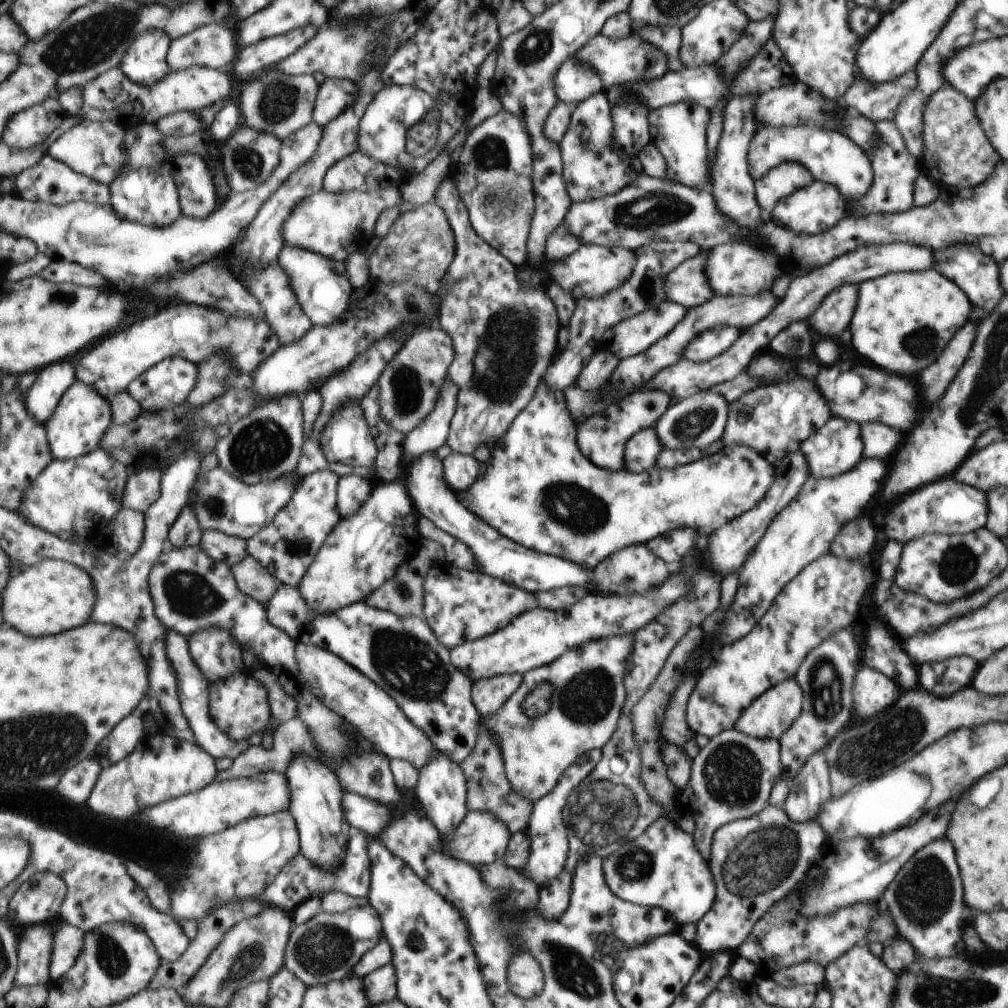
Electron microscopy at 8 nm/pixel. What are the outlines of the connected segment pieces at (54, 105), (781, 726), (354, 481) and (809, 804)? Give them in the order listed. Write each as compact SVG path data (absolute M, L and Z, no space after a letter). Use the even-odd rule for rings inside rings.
M50 97L42 104L32 106L32 108L24 110L20 114L17 114L17 116L14 116L8 123L3 138L12 148L20 148L20 150L24 150L24 148L34 148L34 146L44 144L44 142L64 124L64 120L69 116L65 106L62 106L61 99Z
M796 677L788 678L776 686L772 686L766 693L761 694L748 709L738 718L733 726L734 730L740 730L742 734L748 734L752 738L776 738L779 740L790 728L797 718L801 716L804 708L804 691Z
M344 475L339 484L339 507L343 518L356 514L368 500L372 488L368 479L357 475Z
M814 754L806 766L802 766L802 772L796 774L789 789L790 795L782 806L786 814L798 824L818 823L818 814L831 797L830 770L825 754Z

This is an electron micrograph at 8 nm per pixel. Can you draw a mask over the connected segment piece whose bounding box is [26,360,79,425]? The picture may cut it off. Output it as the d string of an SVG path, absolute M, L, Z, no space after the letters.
M62 361L47 366L39 372L38 382L26 396L28 410L34 418L47 425L56 414L64 394L78 382L77 365Z

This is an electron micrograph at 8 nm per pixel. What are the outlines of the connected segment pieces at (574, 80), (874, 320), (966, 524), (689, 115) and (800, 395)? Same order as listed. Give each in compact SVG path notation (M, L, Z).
M575 56L565 61L556 77L557 96L573 108L590 96L605 91L600 74Z
M940 271L898 272L862 282L850 322L854 348L874 366L892 374L918 374L969 321L973 304L962 288Z
M936 480L924 488L914 490L912 494L902 496L886 514L884 532L888 541L896 540L904 545L912 538L918 538L928 532L963 535L986 526L988 500L983 490L964 486L956 480Z
M676 102L649 112L651 142L666 158L666 176L684 186L709 190L707 133L710 113L702 104Z
M798 376L794 382L764 385L748 392L729 404L728 424L722 436L723 449L728 446L748 446L777 464L789 453L798 451L800 444L818 433L833 416L829 399L818 394L812 377Z

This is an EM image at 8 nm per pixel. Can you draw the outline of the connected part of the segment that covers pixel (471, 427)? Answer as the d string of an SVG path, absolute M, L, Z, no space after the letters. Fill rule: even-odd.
M448 178L438 186L435 203L445 211L446 218L456 235L456 259L449 267L449 272L435 289L442 298L438 318L442 330L450 330L454 334L454 342L458 342L458 362L449 366L448 377L458 386L458 404L451 420L446 444L451 452L473 455L478 446L488 446L490 454L498 444L498 438L506 434L518 414L533 400L538 384L543 379L546 368L550 366L556 352L556 334L558 318L556 304L549 294L544 292L540 284L528 284L522 288L508 290L508 268L506 257L485 241L473 229L469 219L469 209L452 179Z

